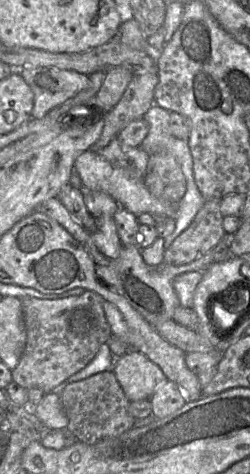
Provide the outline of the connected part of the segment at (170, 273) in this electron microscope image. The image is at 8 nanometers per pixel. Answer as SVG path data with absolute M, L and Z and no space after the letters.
M227 234L221 242L210 252L198 260L187 265L172 266L161 263L156 266L147 265L138 246L123 246L119 256L108 266L96 265L96 276L110 289L121 295L136 309L143 318L152 326L167 319L173 319L173 314L180 302L173 288L173 280L176 276L187 272L204 272L211 264L224 260L225 254L230 251L234 234Z

